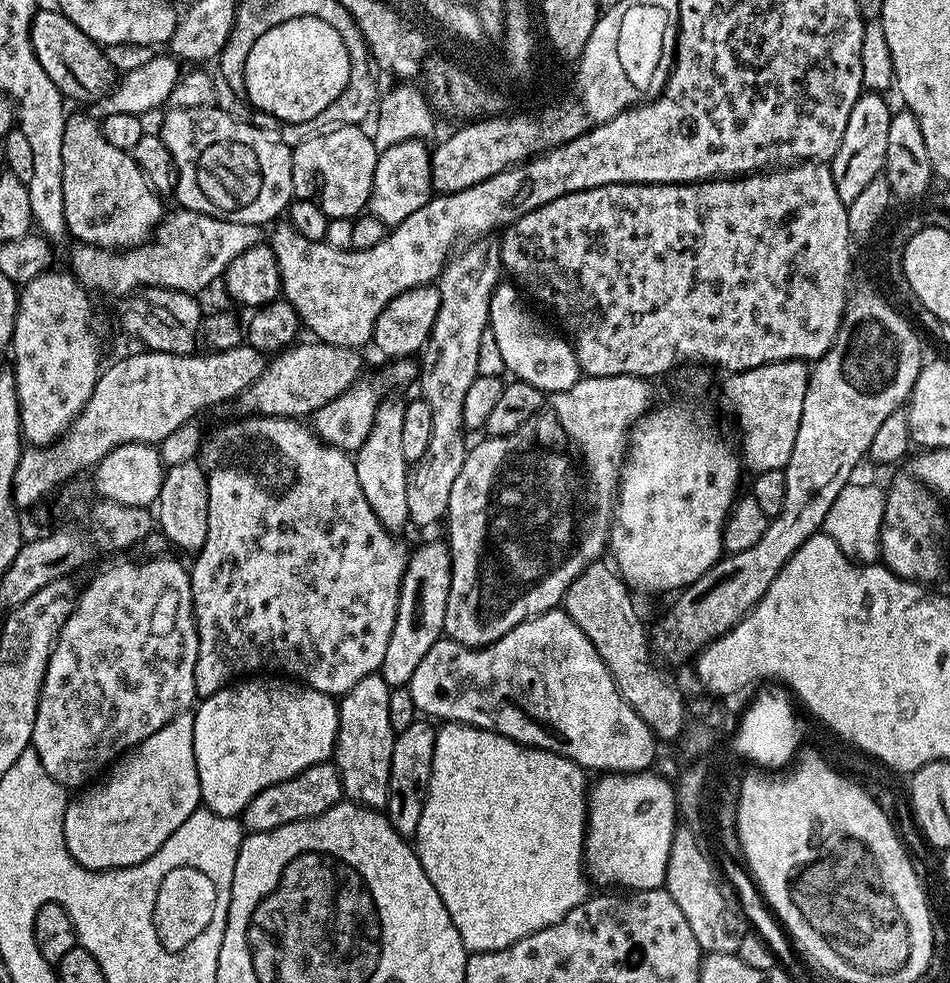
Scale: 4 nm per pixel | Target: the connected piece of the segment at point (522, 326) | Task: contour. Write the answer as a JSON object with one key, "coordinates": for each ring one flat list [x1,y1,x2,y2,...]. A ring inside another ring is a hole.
{"coordinates":[[511,282,497,284,490,298,488,327,501,351,504,367,515,379,525,381,545,394,568,390,582,379,576,352,559,331,551,332,524,305,523,299,520,289]]}

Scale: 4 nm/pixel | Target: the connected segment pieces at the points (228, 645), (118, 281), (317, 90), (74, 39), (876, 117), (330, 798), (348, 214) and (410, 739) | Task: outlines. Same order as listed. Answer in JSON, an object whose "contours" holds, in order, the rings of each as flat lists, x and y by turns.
{"contours":[[[248,414,243,417,245,420,236,420,233,424,224,424,217,432,212,432,203,437,198,453,199,463,204,465,204,473,208,475,208,529,206,530,206,542,195,553,193,564,190,564,190,575,192,577,192,609,196,615,196,629,198,630,198,662,194,666,194,686,197,697,203,698,214,694,219,688,225,688,237,678,247,677,249,674,264,674,269,670,275,670,288,678,295,678,301,684,308,684,314,690,322,690,328,696,339,698,349,692,362,678,375,676,380,671,386,653,386,646,390,643,390,634,395,622,395,615,398,614,398,602,400,583,403,582,403,574,407,568,409,549,404,549,400,540,395,540,393,533,385,528,383,522,376,517,374,510,370,510,370,502,366,502,366,494,362,494,362,486,358,486,358,474,356,473,356,461,349,453,340,448,325,444,307,423,296,418,286,416,257,416]],[[177,207,176,212,169,211,164,219,156,225,151,237,135,248,113,250,99,248,93,244,77,243,72,252,72,265,70,271,85,288,100,292,120,292,116,294,131,294,141,288,173,288,179,292,200,294,203,288,223,277,224,271,238,258,254,245,261,243,261,225,247,224,246,222,226,222,222,218,214,218,210,214,195,212,189,208]],[[290,18,266,30,266,34,254,42,244,67,243,95,248,96,255,111,265,112,286,123,302,123,318,118,318,114,346,90,346,82,350,82,350,54,346,54,346,42,342,42,338,30,334,30,330,22,322,22,322,18]],[[59,10,37,11,36,17,30,26,30,42,34,48,34,54,50,74,50,82,58,86,58,90,69,101,84,100,87,96,99,98,116,83,118,72,112,69,108,56,103,47,90,39,70,18,66,18]],[[865,91,856,99,854,110,850,110,850,122,846,122,846,134,842,134,842,144,832,156,830,167,832,177,834,178,834,190,838,190,838,198,847,206,874,182,874,178,881,175,886,162,886,134,890,134,890,122,892,121,893,109,888,108,888,104,883,100,885,98,879,91]],[[335,763,315,764,294,774,294,778,283,780,274,786,266,786,266,790,254,794,254,798,250,798,250,802,244,807,242,824,244,822,248,827,249,833,273,832,278,826,321,816,326,810,341,803,343,796,344,787,340,781,340,771,336,769]],[[333,130,316,138,310,138,292,148,292,191,297,200,315,200,329,220,346,218,352,220,368,207,374,182,374,166,378,149,371,135,363,136,360,130]],[[417,718,413,724,406,726,406,730,396,733,394,754,390,754,390,794,386,815,394,830,405,838,415,837,418,818,422,818,422,806,428,797,432,777,435,741,436,728,424,718]]]}

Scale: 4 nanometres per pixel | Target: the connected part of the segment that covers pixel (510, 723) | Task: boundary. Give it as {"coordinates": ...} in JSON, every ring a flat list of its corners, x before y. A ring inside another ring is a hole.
{"coordinates":[[553,610,544,612,541,616,532,616,526,622,514,626,514,630,510,630,510,634,502,634,502,638,498,638,484,648,469,648,466,644,441,638,434,642,430,650,423,655,422,662,415,667,413,677,406,686,410,690,410,698,414,698,417,713,423,714,433,721,472,724,476,728,495,730,498,734,502,734,514,742,525,744,527,748,541,748,547,752,565,756,585,770,593,768,596,774,643,772,651,769,658,760,658,755,656,756,658,741,653,736,650,726,646,726,646,722,642,722,642,718,638,718,638,714,634,714,632,707,622,698,622,694,614,686,614,678,610,678,602,658,598,658,598,650,594,650,594,646,590,642,590,638,586,638,586,634,582,634,582,630,578,630,578,626,574,626,574,622,563,610]]}

